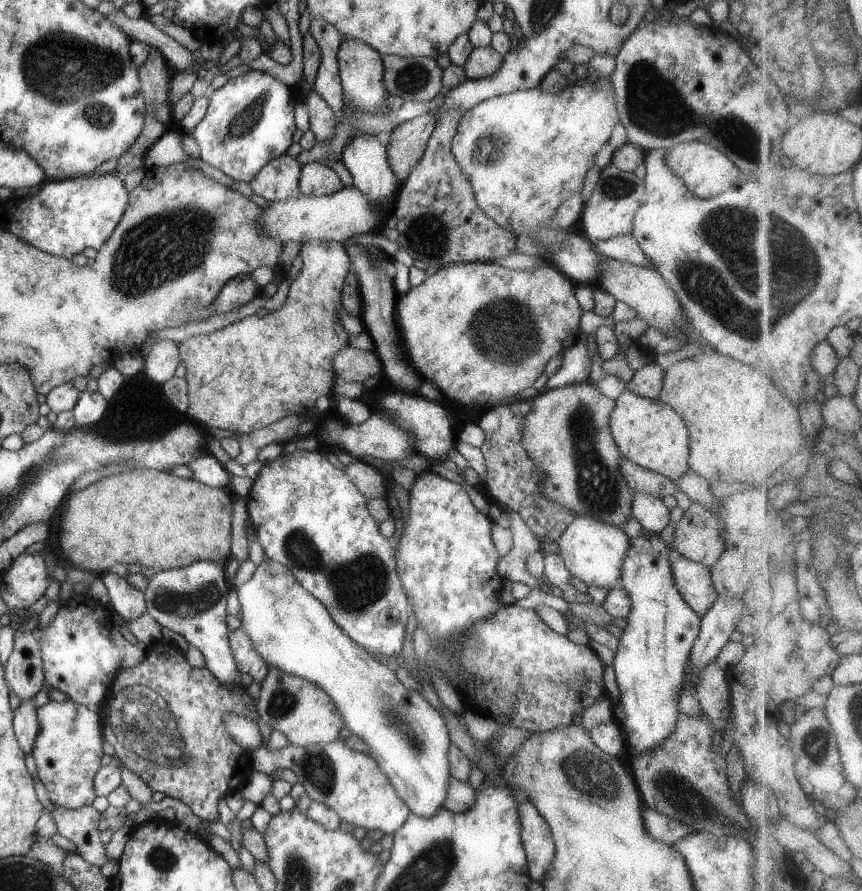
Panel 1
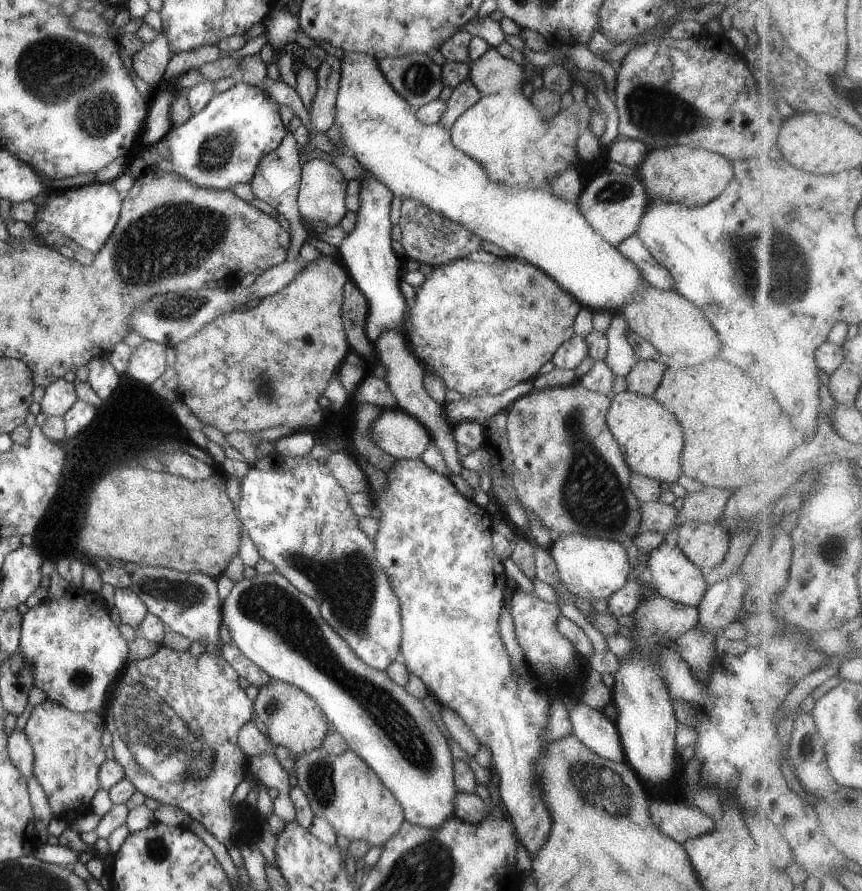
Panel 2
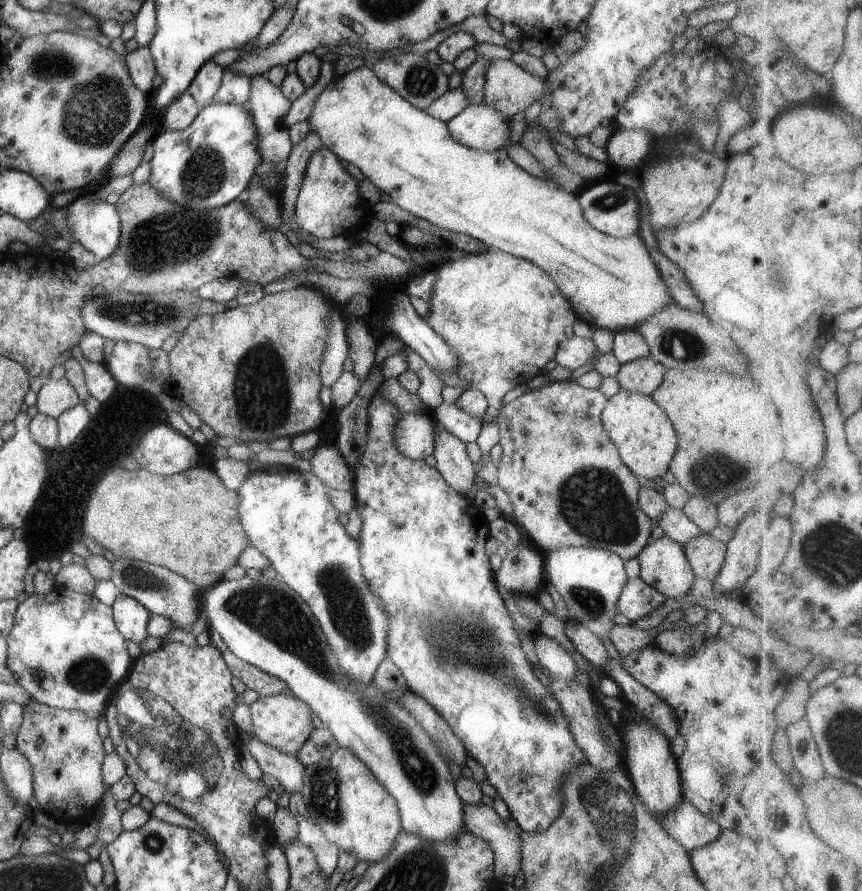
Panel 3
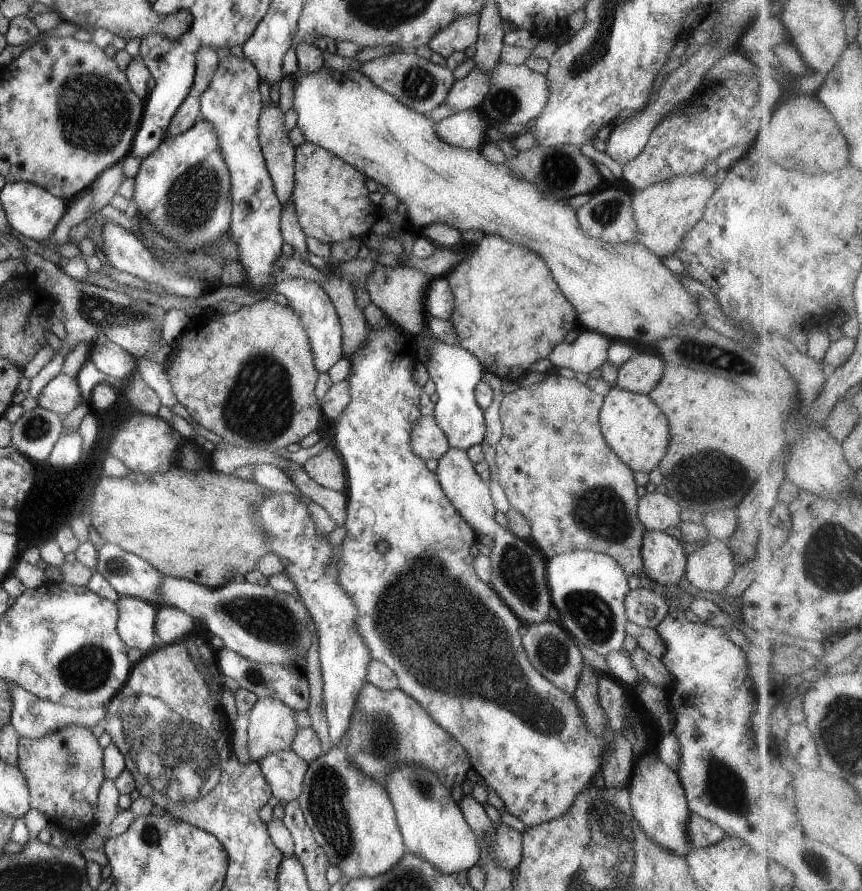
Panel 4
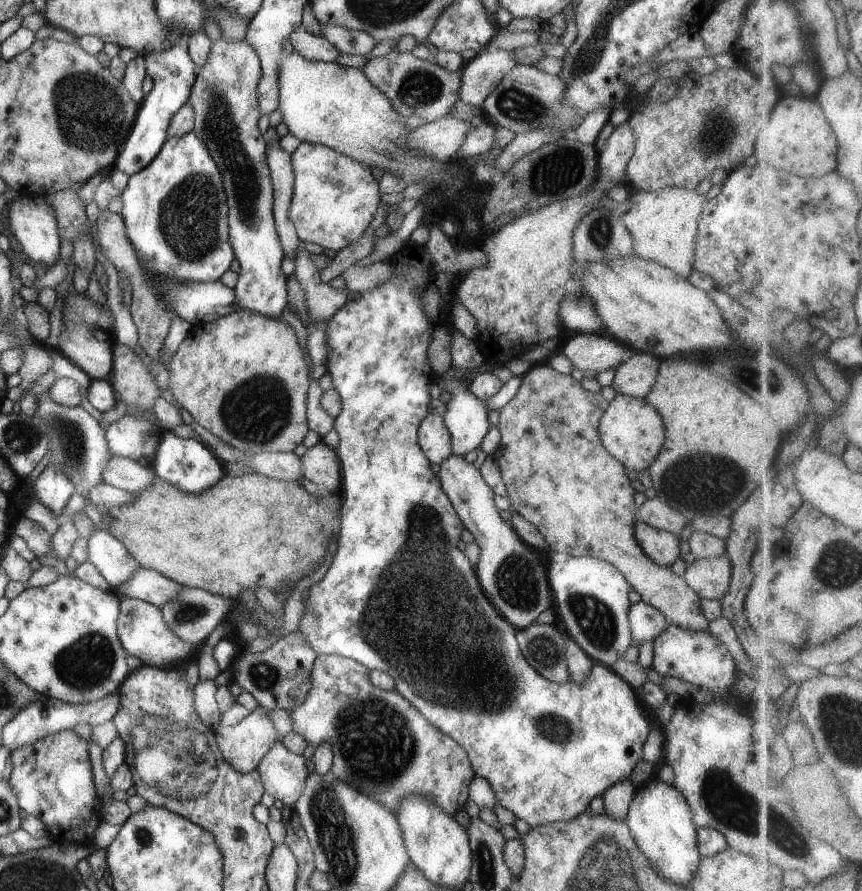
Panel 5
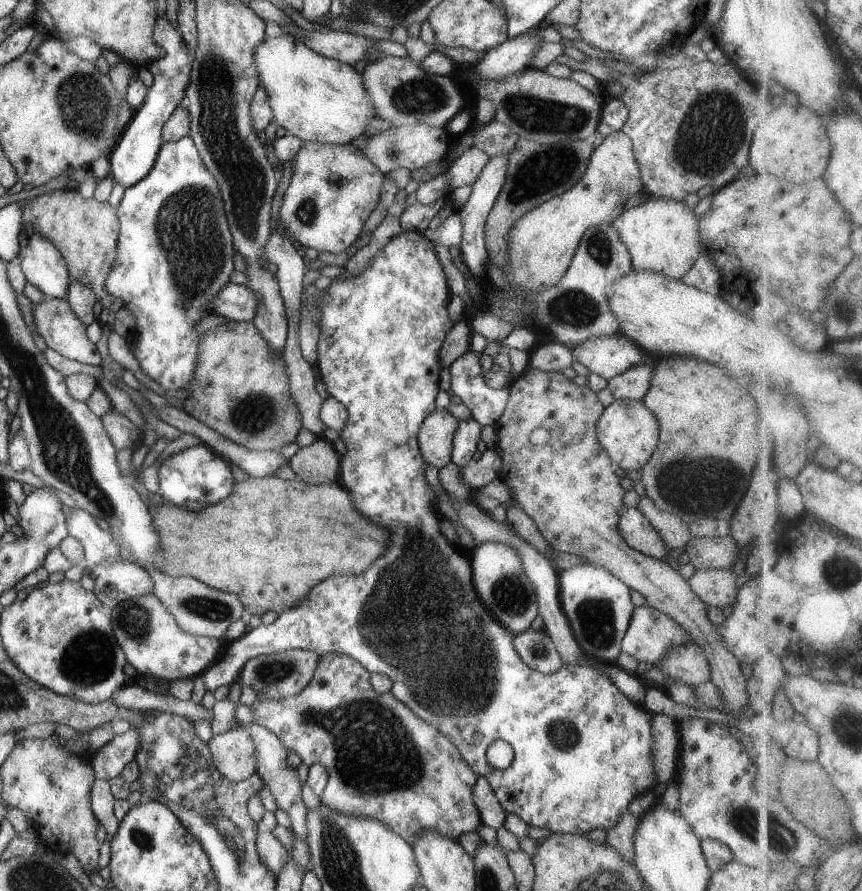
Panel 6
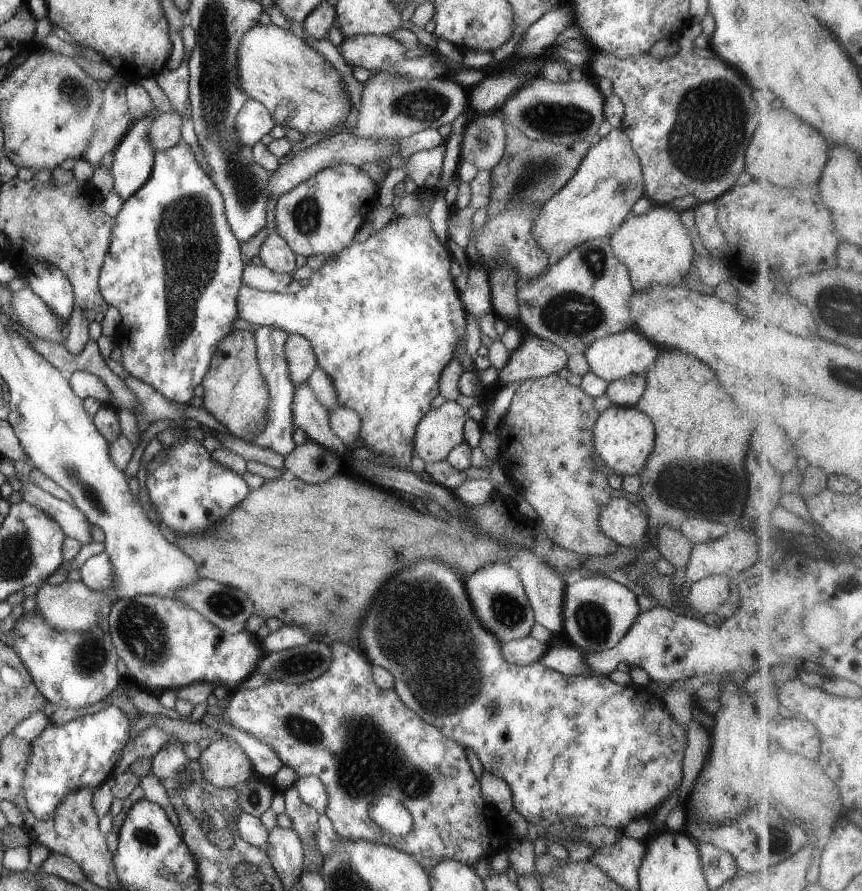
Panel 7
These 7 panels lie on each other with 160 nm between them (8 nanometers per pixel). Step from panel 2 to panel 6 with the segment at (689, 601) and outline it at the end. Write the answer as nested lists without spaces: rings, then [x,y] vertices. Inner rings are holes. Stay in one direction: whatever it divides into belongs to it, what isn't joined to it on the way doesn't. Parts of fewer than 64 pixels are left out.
[[[624,506],[618,516],[618,532],[624,542],[645,556],[666,560],[673,555],[646,516],[637,508]]]

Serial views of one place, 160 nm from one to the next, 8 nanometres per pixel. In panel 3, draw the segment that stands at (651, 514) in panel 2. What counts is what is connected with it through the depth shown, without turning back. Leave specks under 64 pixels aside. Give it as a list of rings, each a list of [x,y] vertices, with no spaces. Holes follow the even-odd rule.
[[[670,506],[666,507],[661,519],[658,519],[654,524],[664,531],[666,537],[682,546],[702,533],[700,528],[688,518],[688,515],[682,509]]]

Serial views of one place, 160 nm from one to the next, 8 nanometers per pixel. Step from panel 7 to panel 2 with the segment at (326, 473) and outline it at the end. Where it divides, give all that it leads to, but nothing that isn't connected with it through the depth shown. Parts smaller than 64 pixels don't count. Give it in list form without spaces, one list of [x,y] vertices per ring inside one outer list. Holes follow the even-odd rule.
[[[332,452],[326,459],[326,468],[332,472],[332,476],[338,480],[338,484],[348,495],[371,492],[366,474],[356,464],[354,455],[346,452]]]

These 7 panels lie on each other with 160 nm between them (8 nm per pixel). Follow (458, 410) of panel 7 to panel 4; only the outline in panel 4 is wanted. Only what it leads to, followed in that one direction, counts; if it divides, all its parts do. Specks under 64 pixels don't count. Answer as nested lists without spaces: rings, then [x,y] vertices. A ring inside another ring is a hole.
[[[421,415],[418,420],[415,420],[410,433],[410,444],[413,453],[425,462],[430,458],[438,460],[451,447],[446,435],[440,430],[436,419],[432,415]]]

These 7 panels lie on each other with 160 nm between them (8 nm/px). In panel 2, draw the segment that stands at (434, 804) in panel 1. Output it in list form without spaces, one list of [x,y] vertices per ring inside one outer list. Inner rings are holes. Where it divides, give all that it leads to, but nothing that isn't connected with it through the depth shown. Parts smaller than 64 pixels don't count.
[[[275,571],[272,572],[272,574],[257,574],[257,576],[252,578],[245,578],[236,582],[230,594],[228,594],[228,596],[222,600],[222,604],[220,604],[220,616],[222,616],[222,624],[230,630],[231,641],[250,662],[256,664],[256,667],[262,670],[267,676],[270,676],[271,679],[296,686],[298,690],[302,690],[304,694],[310,696],[310,698],[316,702],[318,708],[320,708],[320,710],[324,712],[326,718],[328,718],[328,722],[334,726],[334,732],[340,734],[340,736],[344,738],[344,742],[348,744],[348,748],[357,756],[360,756],[360,759],[364,760],[365,764],[368,764],[368,767],[378,776],[378,779],[384,784],[384,787],[388,788],[388,791],[392,792],[392,795],[398,800],[403,810],[405,821],[416,826],[436,830],[436,828],[442,828],[442,824],[444,824],[448,818],[452,818],[452,816],[455,815],[454,798],[456,798],[457,789],[454,783],[454,759],[446,738],[442,736],[440,728],[438,728],[434,720],[432,720],[432,714],[430,714],[428,708],[424,706],[423,700],[418,700],[418,698],[414,698],[412,694],[408,694],[405,687],[402,688],[398,686],[398,684],[394,684],[390,678],[387,678],[385,671],[366,666],[366,664],[348,648],[348,642],[344,642],[344,638],[336,634],[336,632],[328,626],[329,622],[326,622],[326,620],[320,616],[320,610],[316,600],[313,600],[308,595],[304,595],[296,588],[293,588],[292,584],[290,584],[282,574]]]

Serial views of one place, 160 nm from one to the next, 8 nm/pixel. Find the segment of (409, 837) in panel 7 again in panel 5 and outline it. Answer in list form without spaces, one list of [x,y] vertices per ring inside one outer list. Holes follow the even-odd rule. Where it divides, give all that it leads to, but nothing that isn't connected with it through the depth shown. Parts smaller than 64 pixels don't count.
[[[326,653],[317,655],[310,673],[309,693],[302,703],[288,711],[293,719],[292,731],[299,732],[315,747],[320,743],[330,743],[333,748],[333,775],[353,784],[353,787],[365,795],[379,800],[395,816],[400,801],[406,795],[422,795],[432,799],[445,813],[452,816],[458,809],[466,809],[469,784],[476,774],[464,748],[451,736],[432,726],[395,688],[385,691],[375,687],[369,674],[369,668],[354,659]]]

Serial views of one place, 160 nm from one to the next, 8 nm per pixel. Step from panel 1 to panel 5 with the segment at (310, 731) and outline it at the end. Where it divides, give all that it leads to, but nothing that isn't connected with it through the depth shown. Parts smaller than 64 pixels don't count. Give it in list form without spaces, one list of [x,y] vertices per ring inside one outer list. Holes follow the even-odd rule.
[[[264,707],[253,710],[246,718],[243,718],[236,726],[219,724],[216,728],[216,742],[218,748],[221,748],[222,756],[237,771],[247,773],[256,769],[262,763],[262,760],[268,751],[274,746],[274,743],[282,737],[274,727],[272,720],[268,717],[268,711]]]

